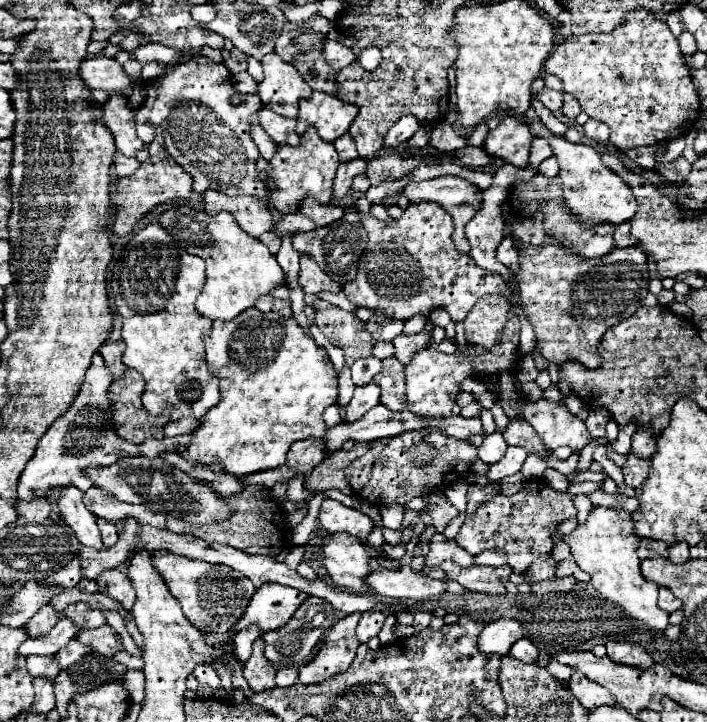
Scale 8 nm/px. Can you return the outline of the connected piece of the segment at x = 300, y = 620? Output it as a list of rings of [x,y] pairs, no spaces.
[[[307,597],[299,609],[293,613],[291,621],[277,629],[277,631],[269,631],[269,635],[263,635],[267,647],[265,647],[265,657],[277,665],[277,667],[303,667],[307,665],[315,655],[317,651],[323,647],[323,639],[325,639],[325,631],[329,627],[333,627],[337,621],[337,613],[333,609],[333,605],[325,599],[319,599],[319,597]]]

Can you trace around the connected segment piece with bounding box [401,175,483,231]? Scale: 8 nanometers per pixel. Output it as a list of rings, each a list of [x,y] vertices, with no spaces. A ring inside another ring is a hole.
[[[451,175],[407,185],[401,189],[401,195],[405,195],[411,203],[435,201],[453,217],[455,231],[463,231],[483,201],[477,185]]]

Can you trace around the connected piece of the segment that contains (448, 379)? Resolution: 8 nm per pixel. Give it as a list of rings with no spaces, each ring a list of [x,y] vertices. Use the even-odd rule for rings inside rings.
[[[515,309],[509,311],[509,323],[503,331],[501,343],[493,351],[485,351],[481,347],[469,345],[467,355],[455,353],[455,355],[445,355],[435,349],[424,348],[417,351],[411,357],[411,363],[405,365],[405,377],[407,377],[407,401],[409,401],[409,411],[419,415],[419,417],[449,417],[451,407],[455,403],[457,387],[463,383],[467,375],[497,375],[497,371],[513,371],[515,369],[515,353],[519,345],[519,317]]]

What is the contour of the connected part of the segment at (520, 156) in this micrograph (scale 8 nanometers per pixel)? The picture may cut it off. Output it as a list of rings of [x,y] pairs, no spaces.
[[[505,115],[499,125],[489,131],[483,149],[495,159],[513,163],[515,167],[527,167],[531,139],[533,137],[523,121]]]

